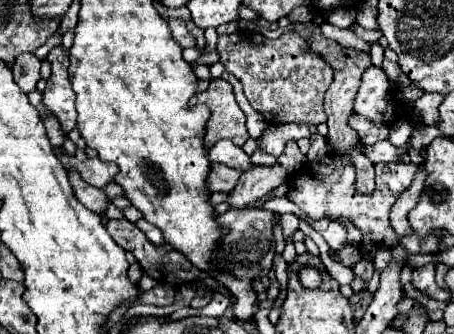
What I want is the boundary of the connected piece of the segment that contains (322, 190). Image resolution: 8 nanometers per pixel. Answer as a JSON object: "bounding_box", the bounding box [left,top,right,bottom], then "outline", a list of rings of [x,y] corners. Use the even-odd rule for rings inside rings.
{"bounding_box":[288,152,418,248],"outline":[[[334,152],[326,154],[320,160],[308,160],[304,164],[304,168],[300,172],[296,172],[292,176],[292,188],[288,192],[288,200],[294,202],[300,210],[304,210],[310,218],[350,218],[360,230],[362,234],[376,234],[376,244],[380,248],[392,248],[398,242],[396,232],[390,226],[388,214],[392,204],[400,198],[400,194],[412,184],[414,174],[418,170],[416,164],[408,162],[378,162],[376,168],[380,168],[380,172],[376,172],[376,188],[372,194],[360,194],[356,190],[356,166],[350,158],[342,158]]]}

